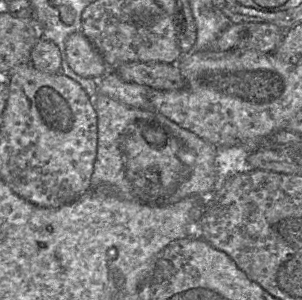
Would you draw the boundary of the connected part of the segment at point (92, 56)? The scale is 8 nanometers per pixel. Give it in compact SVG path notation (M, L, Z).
M81 31L67 38L65 49L68 65L75 74L99 80L109 71L100 53Z

